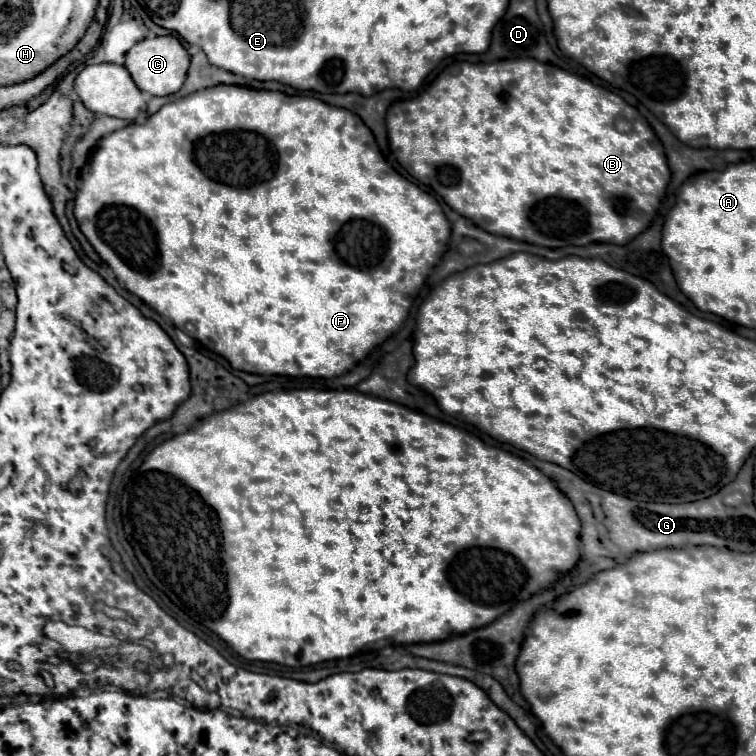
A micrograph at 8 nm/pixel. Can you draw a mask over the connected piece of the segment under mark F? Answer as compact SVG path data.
M217 84L169 102L151 114L145 122L141 120L103 136L87 164L81 168L81 186L75 196L73 214L81 232L101 256L101 260L111 266L117 280L121 280L129 292L139 296L163 318L171 320L179 330L199 340L205 348L227 358L235 370L295 378L341 376L359 360L363 360L375 346L383 344L391 334L395 334L401 328L415 294L429 276L427 272L433 270L437 260L445 254L447 238L451 234L451 224L445 218L439 202L431 194L423 192L417 184L401 178L385 162L371 130L357 114L345 108L329 106L311 96L289 96L283 92L253 90L227 84Z

